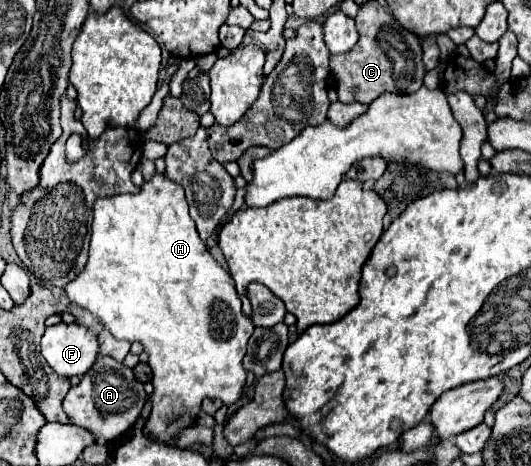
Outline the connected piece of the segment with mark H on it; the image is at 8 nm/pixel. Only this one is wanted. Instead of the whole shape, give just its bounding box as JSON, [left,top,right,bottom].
[64,173,254,445]

